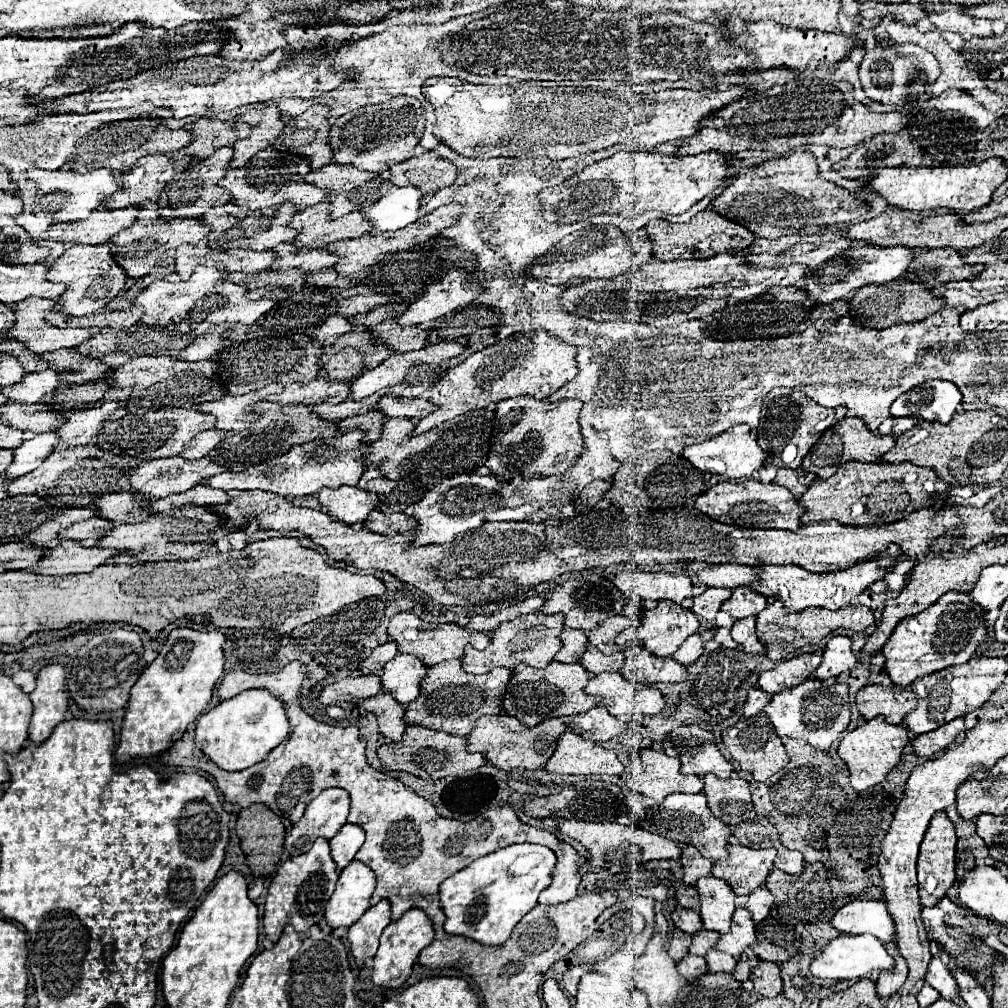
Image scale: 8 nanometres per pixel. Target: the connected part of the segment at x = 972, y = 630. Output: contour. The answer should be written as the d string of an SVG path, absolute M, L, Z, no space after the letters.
M948 592L940 596L928 610L904 618L884 644L886 672L896 686L910 686L916 678L944 670L952 664L968 662L986 642L984 610L970 600L970 592Z

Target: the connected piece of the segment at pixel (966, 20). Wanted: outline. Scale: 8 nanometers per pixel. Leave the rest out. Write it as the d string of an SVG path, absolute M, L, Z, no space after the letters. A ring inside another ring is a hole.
M930 4L926 6L930 22L948 32L962 34L966 38L972 36L992 36L992 20L966 16L966 6L962 4Z

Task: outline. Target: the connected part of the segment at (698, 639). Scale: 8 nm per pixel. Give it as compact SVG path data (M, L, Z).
M706 630L706 632L696 632L692 634L676 652L674 652L674 660L678 660L684 666L690 666L694 660L700 658L704 642L710 640L714 636L714 630Z

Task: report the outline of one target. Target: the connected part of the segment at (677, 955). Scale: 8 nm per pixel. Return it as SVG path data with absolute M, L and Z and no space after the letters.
M676 928L676 930L672 932L672 940L670 940L670 948L668 948L670 958L674 958L676 962L678 962L678 960L682 960L682 958L688 954L690 940L692 940L692 936L690 936L690 934L686 934L686 932L682 932L682 930L678 930L678 928Z

